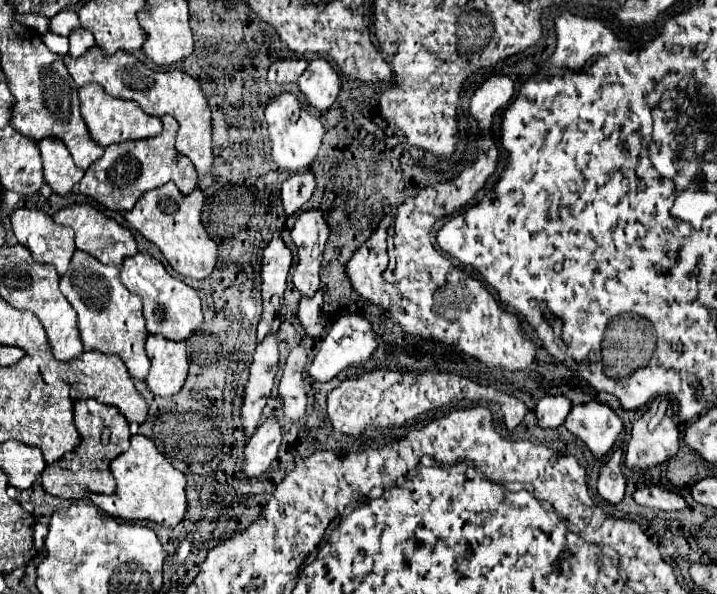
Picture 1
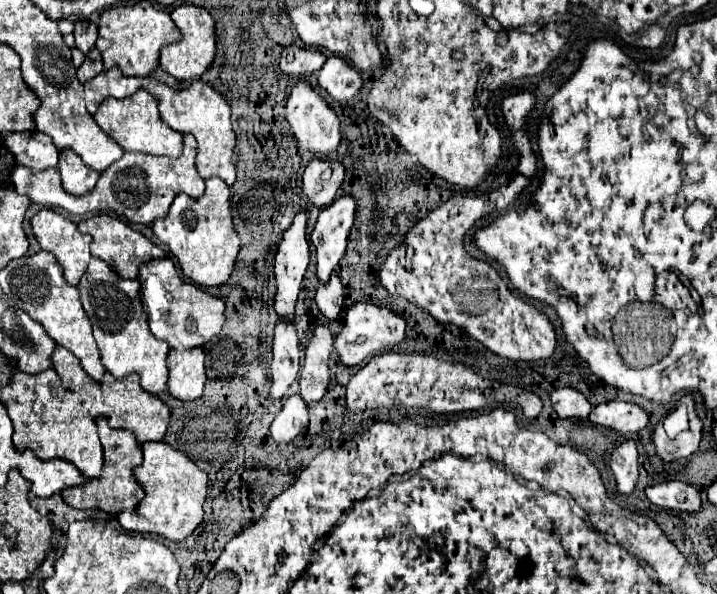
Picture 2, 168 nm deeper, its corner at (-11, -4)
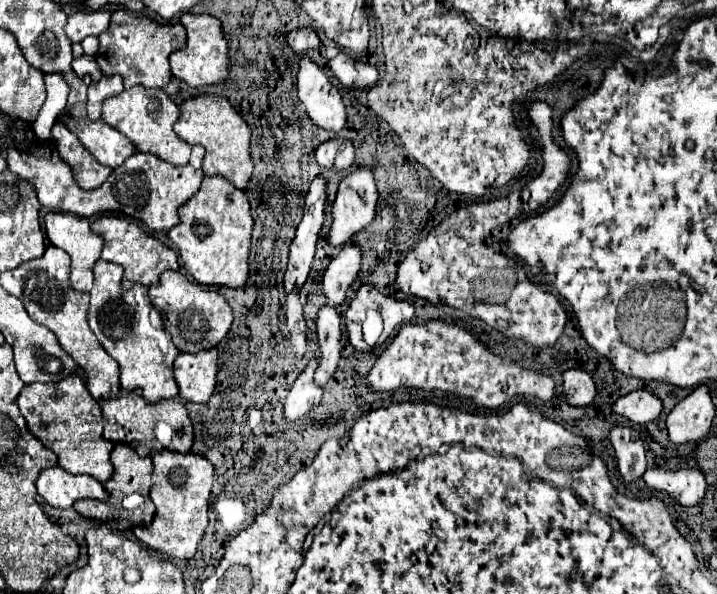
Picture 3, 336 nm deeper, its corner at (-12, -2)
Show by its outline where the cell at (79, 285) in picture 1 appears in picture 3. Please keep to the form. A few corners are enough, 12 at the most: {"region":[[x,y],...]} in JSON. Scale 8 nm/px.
{"region":[[98,260],[90,330],[124,390],[176,398],[180,350],[148,288]]}

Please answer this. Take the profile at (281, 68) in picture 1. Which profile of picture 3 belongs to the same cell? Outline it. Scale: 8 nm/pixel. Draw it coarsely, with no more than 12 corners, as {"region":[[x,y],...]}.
{"region":[[302,26],[288,34],[294,52],[308,52],[320,46],[314,28]]}

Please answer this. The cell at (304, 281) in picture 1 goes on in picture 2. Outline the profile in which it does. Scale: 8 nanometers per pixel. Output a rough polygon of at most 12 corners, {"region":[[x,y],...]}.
{"region":[[353,196],[323,208],[311,232],[317,278],[345,256]]}

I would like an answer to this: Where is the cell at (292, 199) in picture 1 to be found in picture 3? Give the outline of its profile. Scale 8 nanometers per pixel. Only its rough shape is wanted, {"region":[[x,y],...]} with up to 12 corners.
{"region":[[328,140],[316,150],[324,170],[346,170],[354,162],[350,140]]}

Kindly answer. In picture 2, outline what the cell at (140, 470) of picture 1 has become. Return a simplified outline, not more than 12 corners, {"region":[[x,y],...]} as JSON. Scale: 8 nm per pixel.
{"region":[[165,442],[133,470],[145,498],[115,518],[185,540],[203,520],[207,474]]}

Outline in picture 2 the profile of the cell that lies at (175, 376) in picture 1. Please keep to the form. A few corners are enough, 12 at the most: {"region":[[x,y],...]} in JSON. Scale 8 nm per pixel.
{"region":[[201,348],[169,350],[169,394],[197,400],[205,386]]}

